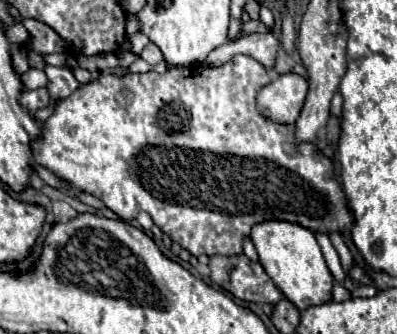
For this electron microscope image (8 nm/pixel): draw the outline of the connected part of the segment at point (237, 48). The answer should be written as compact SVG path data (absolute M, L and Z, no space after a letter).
M251 33L251 35L245 35L237 41L229 41L229 43L217 47L215 51L211 51L211 55L207 55L207 59L201 63L201 67L223 65L233 55L243 53L243 55L249 55L255 61L259 61L267 71L271 71L275 65L277 51L279 51L279 41L273 37L273 33Z

